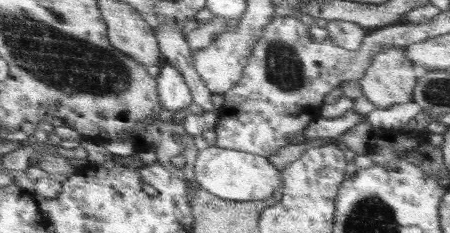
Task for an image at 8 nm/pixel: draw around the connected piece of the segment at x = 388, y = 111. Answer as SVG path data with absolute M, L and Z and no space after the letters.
M414 101L375 108L367 115L367 122L376 130L398 130L424 110Z

